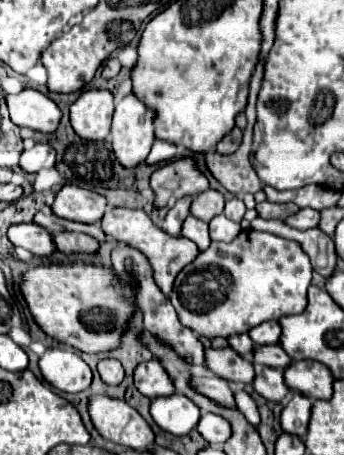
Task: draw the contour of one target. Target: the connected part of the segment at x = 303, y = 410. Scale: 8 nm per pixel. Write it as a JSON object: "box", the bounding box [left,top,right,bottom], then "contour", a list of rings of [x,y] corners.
{"box":[280,393,312,439],"contour":[[[294,393],[294,399],[282,409],[282,415],[280,415],[282,431],[302,439],[306,435],[306,429],[308,429],[310,407],[312,407],[312,401],[308,397]]]}

